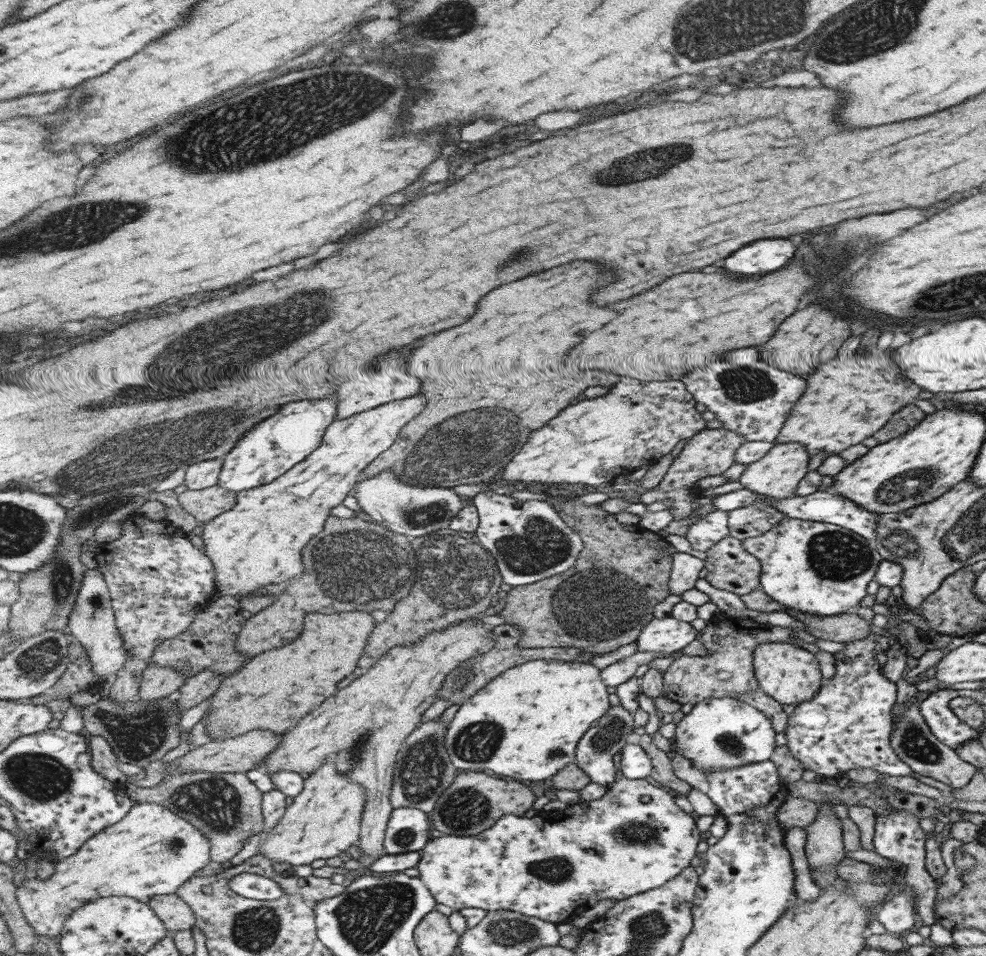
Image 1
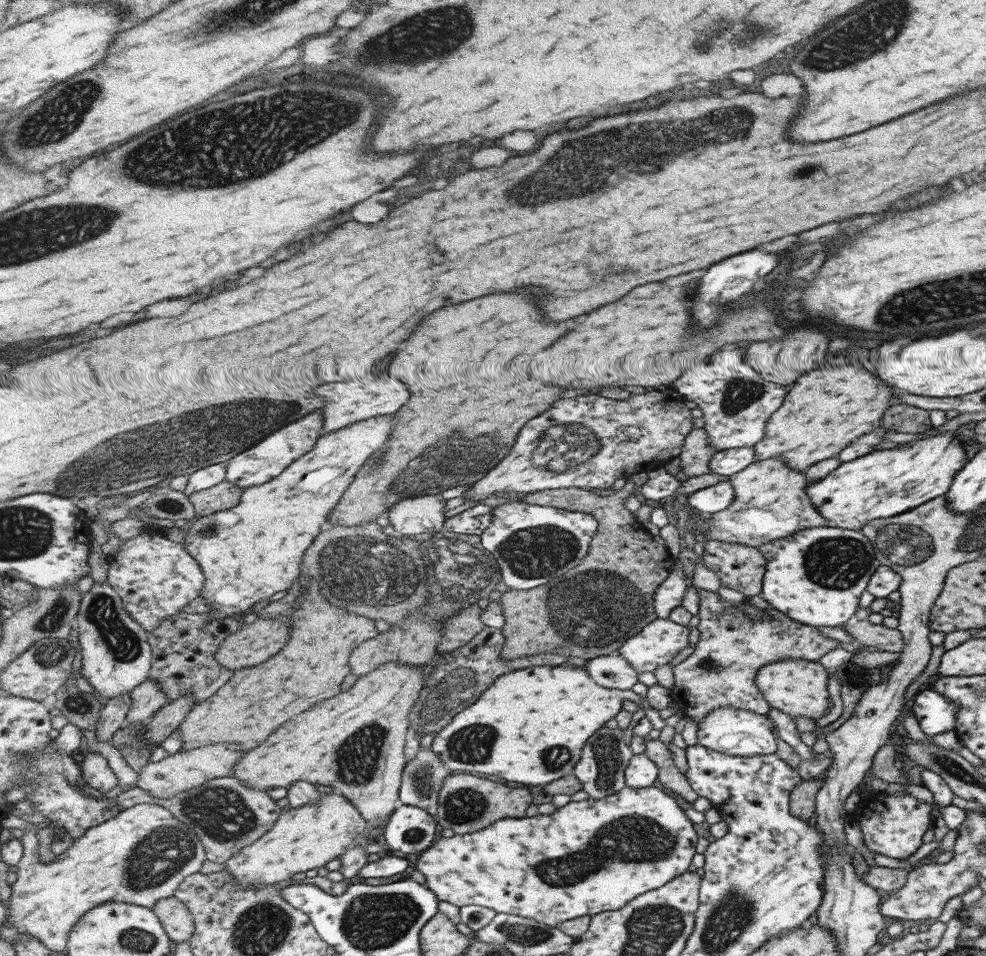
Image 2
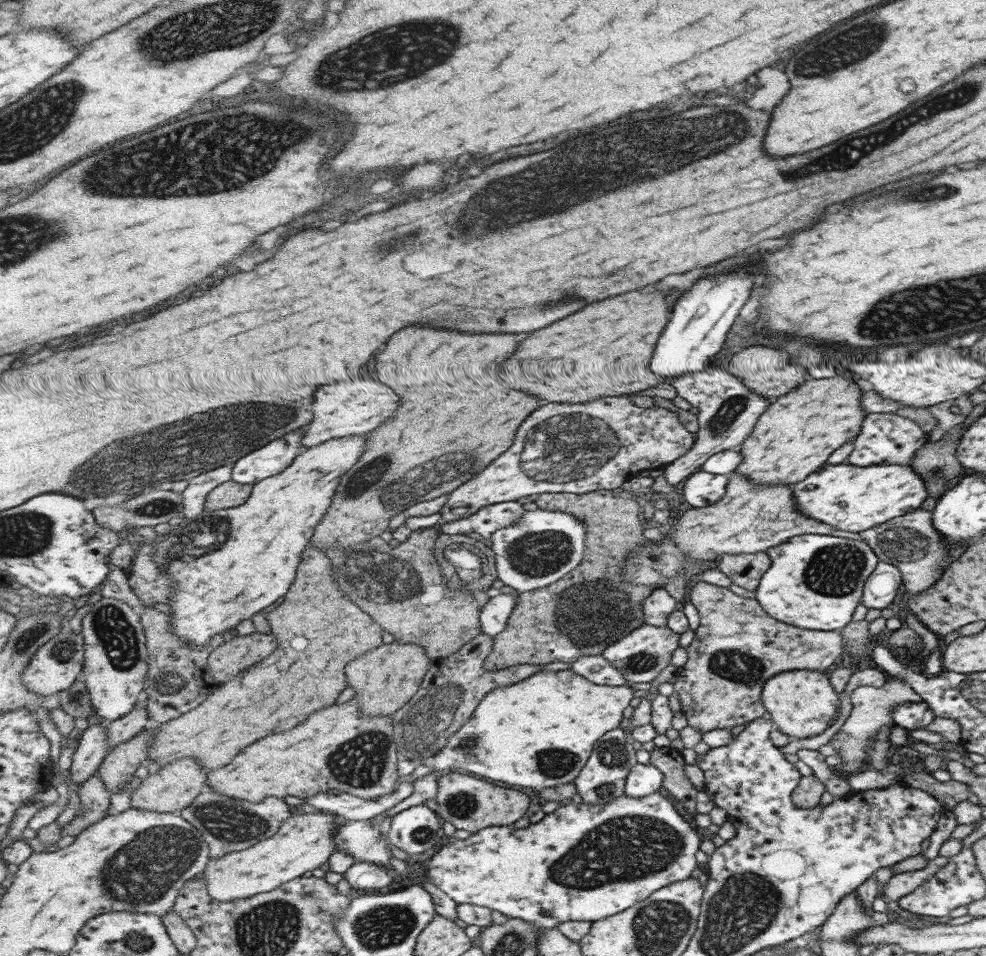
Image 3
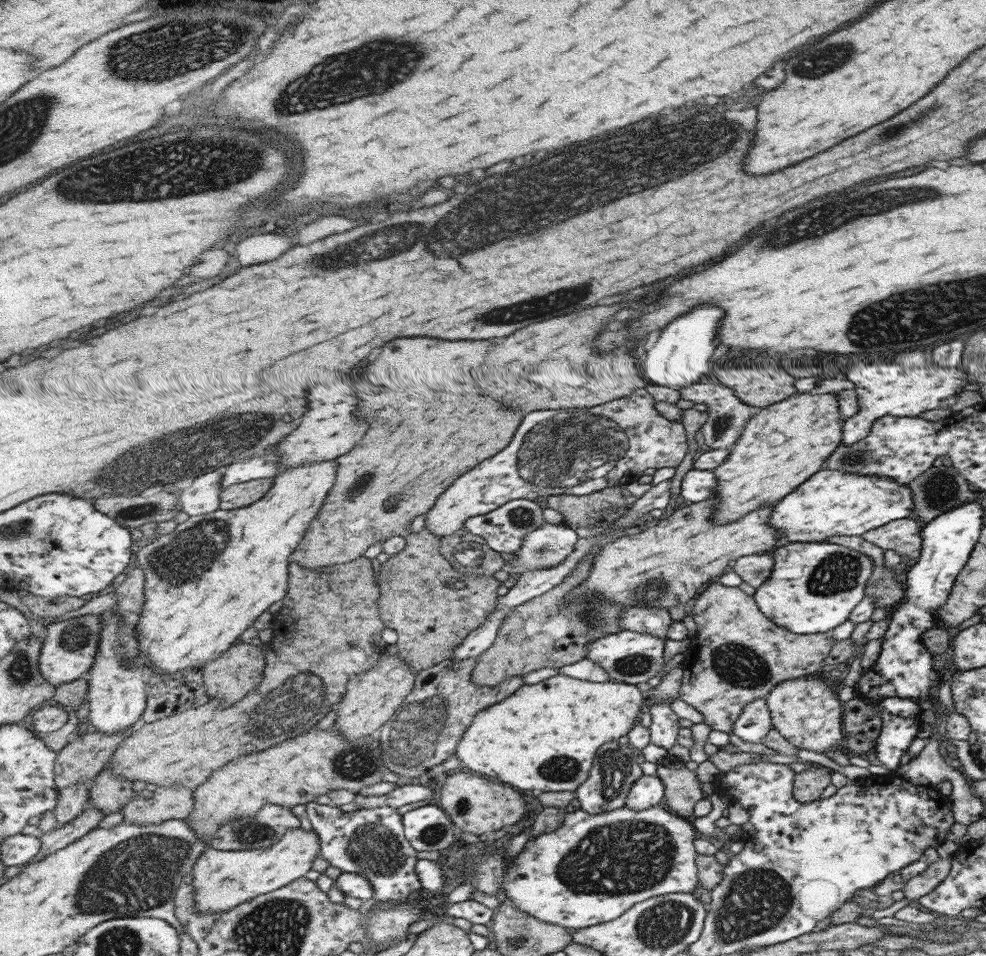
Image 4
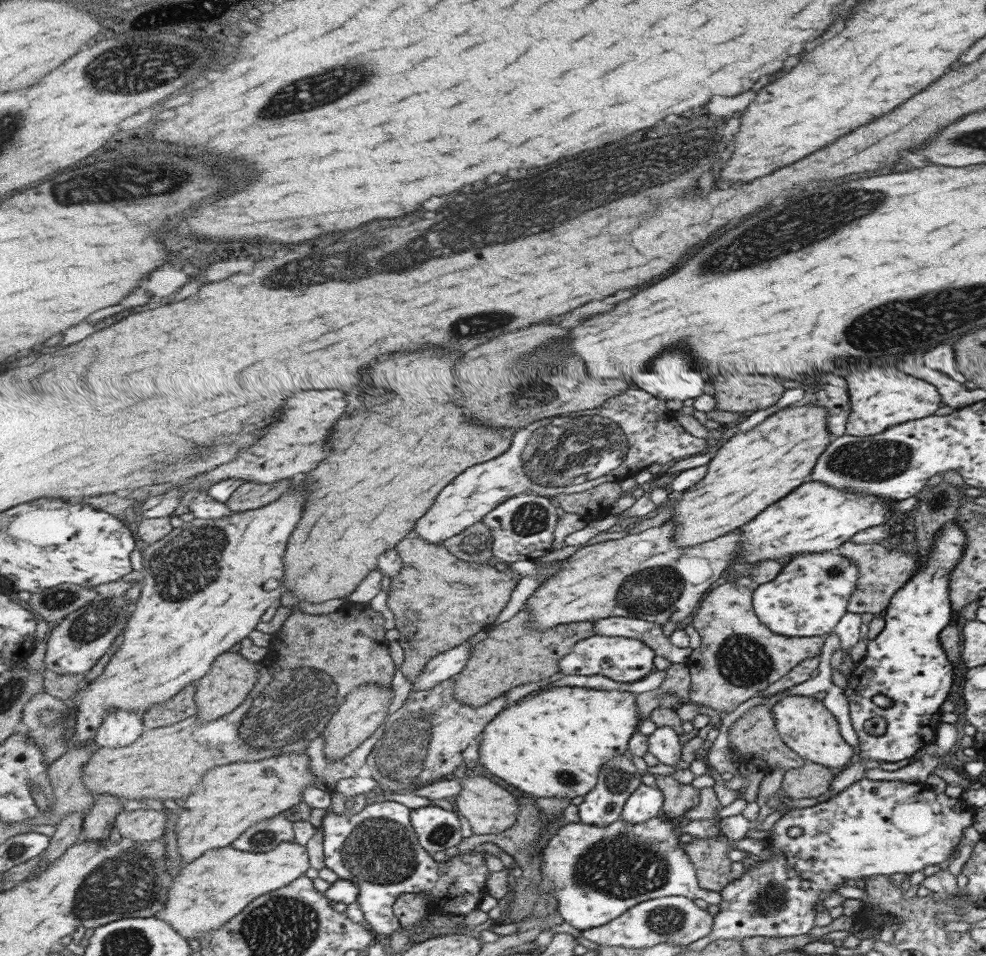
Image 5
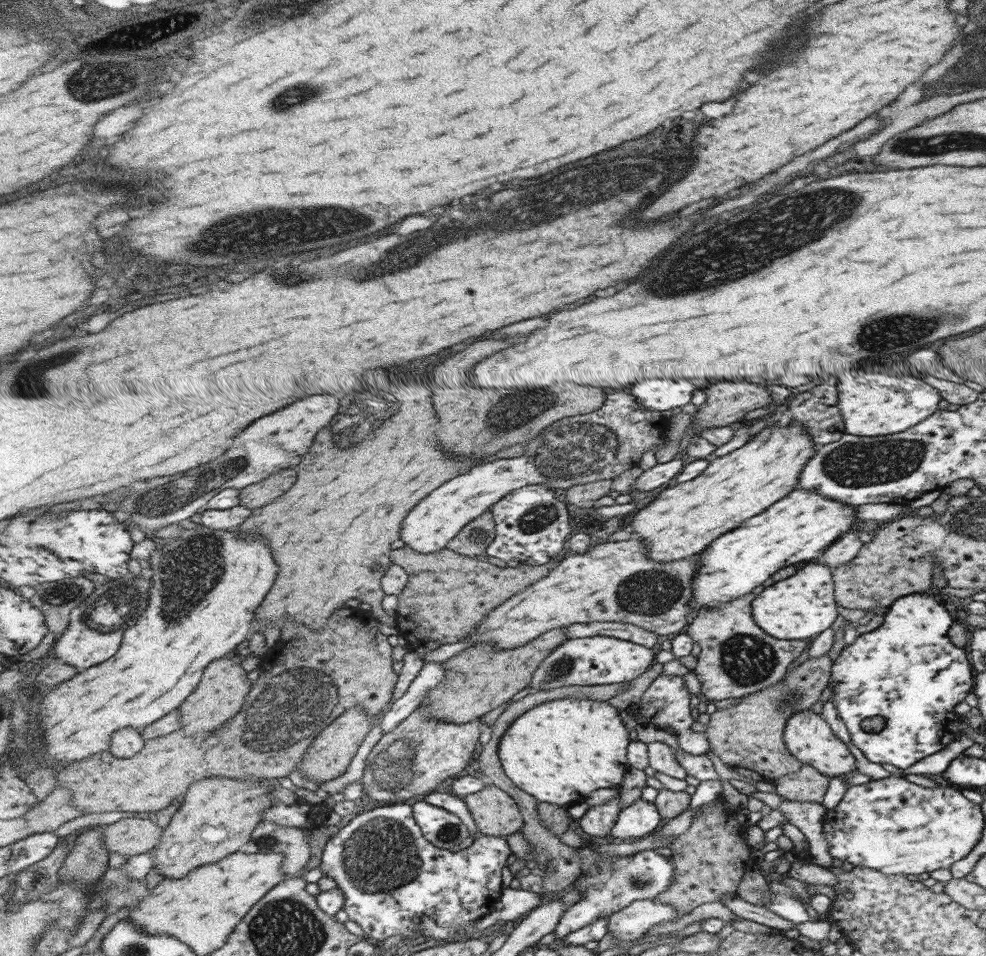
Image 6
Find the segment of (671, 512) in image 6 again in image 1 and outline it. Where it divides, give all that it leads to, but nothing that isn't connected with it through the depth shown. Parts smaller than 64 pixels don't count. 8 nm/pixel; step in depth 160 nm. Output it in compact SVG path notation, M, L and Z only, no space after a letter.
M859 354L859 356L841 358L841 360L829 360L827 364L817 366L817 370L807 376L805 398L801 398L801 406L794 406L793 412L786 416L787 420L773 444L800 442L809 457L817 453L835 454L841 452L847 447L860 443L864 438L872 436L889 420L889 416L893 412L897 412L905 404L911 403L911 400L913 402L919 401L915 398L919 398L921 393L921 388L913 386L913 382L909 382L901 374L901 370L895 366L895 362L891 358L887 358L885 354L867 356L867 358L863 358Z

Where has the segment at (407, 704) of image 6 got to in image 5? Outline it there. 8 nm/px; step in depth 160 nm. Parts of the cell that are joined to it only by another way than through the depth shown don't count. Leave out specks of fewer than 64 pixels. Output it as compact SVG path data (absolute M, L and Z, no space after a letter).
M465 641L454 649L438 654L421 673L418 681L412 684L411 691L422 691L437 686L448 678L463 672L473 654L475 645Z

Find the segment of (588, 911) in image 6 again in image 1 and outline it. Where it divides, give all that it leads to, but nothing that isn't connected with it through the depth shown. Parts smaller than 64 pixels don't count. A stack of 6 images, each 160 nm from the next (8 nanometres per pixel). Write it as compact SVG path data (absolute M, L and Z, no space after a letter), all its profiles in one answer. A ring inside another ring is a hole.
M625 777L615 782L599 800L592 800L593 808L591 801L585 804L583 800L567 806L561 812L561 824L557 813L555 816L547 813L545 832L543 818L539 815L527 818L509 814L479 835L442 835L434 838L422 850L419 877L432 891L437 902L455 911L464 908L482 908L489 912L508 910L557 925L572 922L583 911L601 901L619 902L659 888L691 866L693 858L697 856L699 841L704 836L697 828L695 818L675 804L675 795L671 790L665 792L665 789L652 786L645 779ZM647 795L650 801L643 802L641 798Z

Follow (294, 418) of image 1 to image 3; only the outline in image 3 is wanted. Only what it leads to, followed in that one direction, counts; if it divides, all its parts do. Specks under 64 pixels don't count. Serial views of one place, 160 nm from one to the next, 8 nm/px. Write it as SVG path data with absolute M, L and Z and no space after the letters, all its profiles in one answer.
M306 427L284 434L259 450L240 458L232 470L232 479L243 485L257 485L261 480L281 474L305 451Z

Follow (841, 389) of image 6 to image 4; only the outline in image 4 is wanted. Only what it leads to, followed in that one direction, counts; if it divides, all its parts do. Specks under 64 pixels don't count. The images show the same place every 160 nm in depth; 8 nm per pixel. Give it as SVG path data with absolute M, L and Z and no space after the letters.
M911 351L907 353L899 353L893 361L887 364L863 364L857 366L853 370L847 372L847 380L855 384L855 394L857 394L857 402L859 402L859 410L857 414L853 414L851 418L847 418L842 426L842 444L853 444L863 437L867 436L871 423L876 421L881 416L894 416L894 417L917 417L917 414L924 413L928 410L933 410L935 407L940 406L941 402L960 392L968 380L965 378L964 370L959 367L934 367L928 358L925 358L921 351Z

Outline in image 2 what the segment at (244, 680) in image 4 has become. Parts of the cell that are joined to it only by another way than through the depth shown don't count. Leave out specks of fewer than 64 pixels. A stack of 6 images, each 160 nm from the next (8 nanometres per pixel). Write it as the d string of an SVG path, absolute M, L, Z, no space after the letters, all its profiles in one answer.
M287 618L257 619L227 637L219 647L216 657L225 668L234 671L260 665L281 652L289 638L291 624Z

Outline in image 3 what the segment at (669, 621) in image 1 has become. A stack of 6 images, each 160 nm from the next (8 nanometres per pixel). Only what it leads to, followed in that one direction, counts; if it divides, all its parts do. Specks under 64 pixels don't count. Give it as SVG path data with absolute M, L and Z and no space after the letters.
M645 624L629 636L618 640L616 644L609 646L604 650L603 655L617 666L629 683L653 682L663 672L663 668L671 664L673 654L679 648L679 638L681 634L673 632L668 626Z

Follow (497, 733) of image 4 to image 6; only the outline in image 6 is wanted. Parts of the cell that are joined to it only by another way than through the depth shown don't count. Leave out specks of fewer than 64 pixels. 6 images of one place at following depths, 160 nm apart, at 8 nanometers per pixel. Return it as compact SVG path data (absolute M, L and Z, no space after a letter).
M579 699L553 700L535 706L533 710L519 716L511 728L503 734L499 743L501 766L507 776L519 788L533 794L540 803L551 803L568 807L584 800L599 788L617 788L623 784L629 770L628 746L633 733L627 730L619 710L607 701Z

